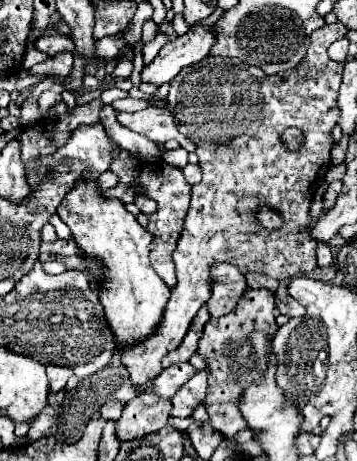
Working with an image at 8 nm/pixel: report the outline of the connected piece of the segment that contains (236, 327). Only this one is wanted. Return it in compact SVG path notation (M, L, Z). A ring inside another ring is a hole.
M257 288L247 290L243 298L239 300L237 308L223 316L223 318L211 318L205 324L203 336L199 340L199 356L207 362L207 368L211 372L209 376L209 394L207 394L207 412L211 416L211 426L219 430L227 440L233 440L233 436L247 428L247 422L243 422L243 414L239 414L239 394L243 394L243 386L251 386L255 382L257 374L263 374L263 366L267 366L267 338L273 338L277 332L275 316L275 294Z

